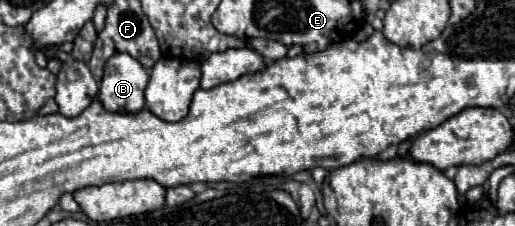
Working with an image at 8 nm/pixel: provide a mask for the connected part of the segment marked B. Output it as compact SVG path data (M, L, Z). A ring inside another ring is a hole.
M115 54L105 64L99 88L99 102L109 112L139 112L145 108L147 70L129 54Z

